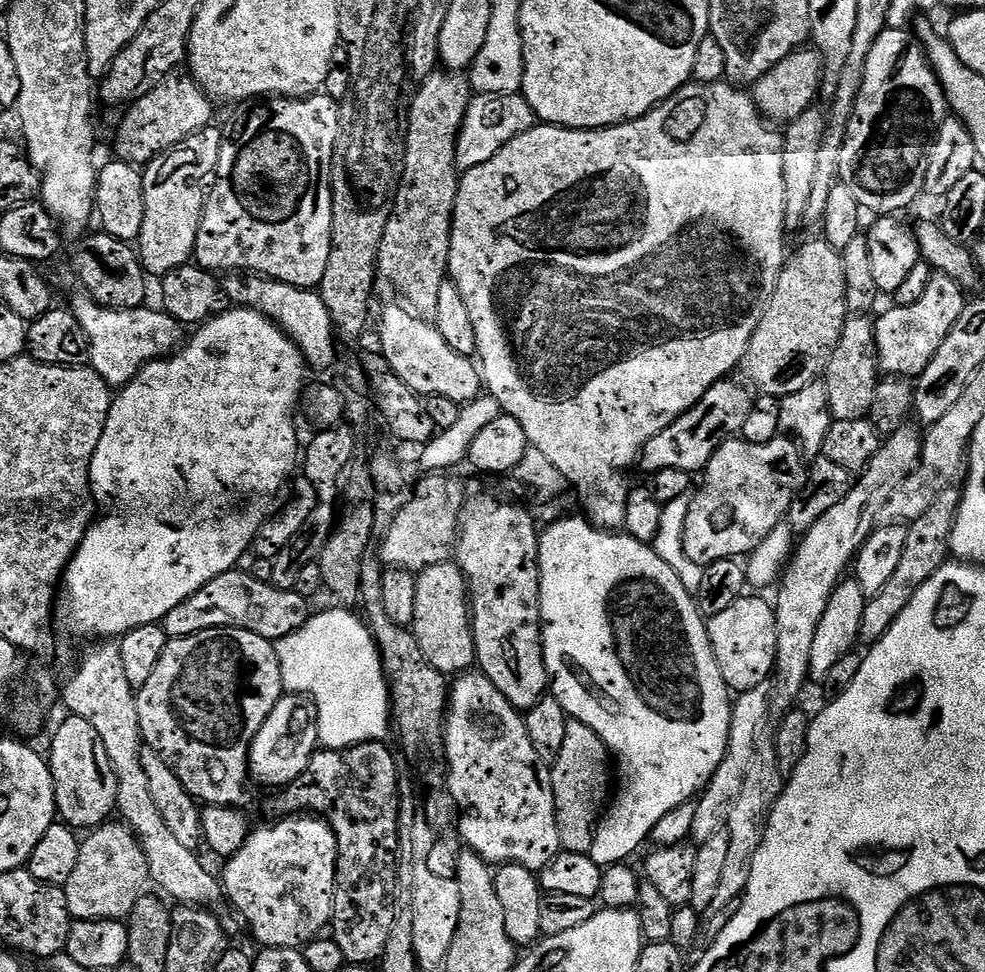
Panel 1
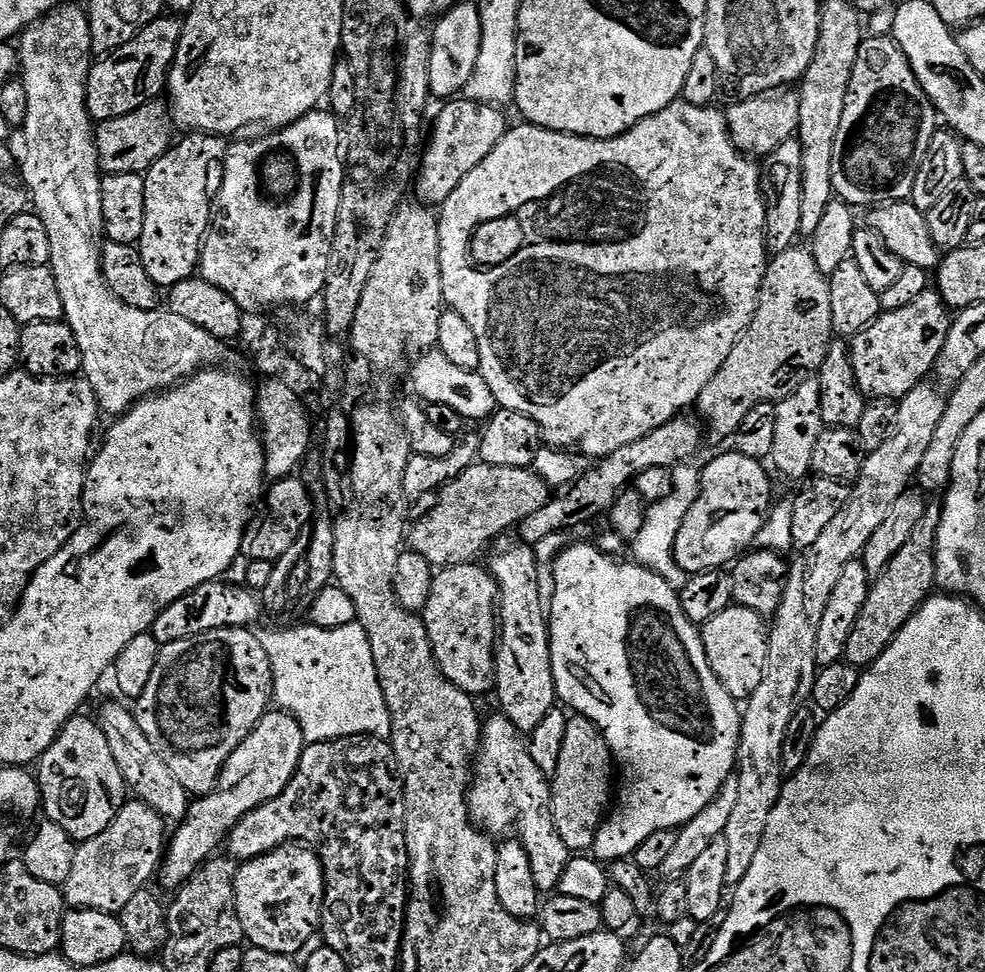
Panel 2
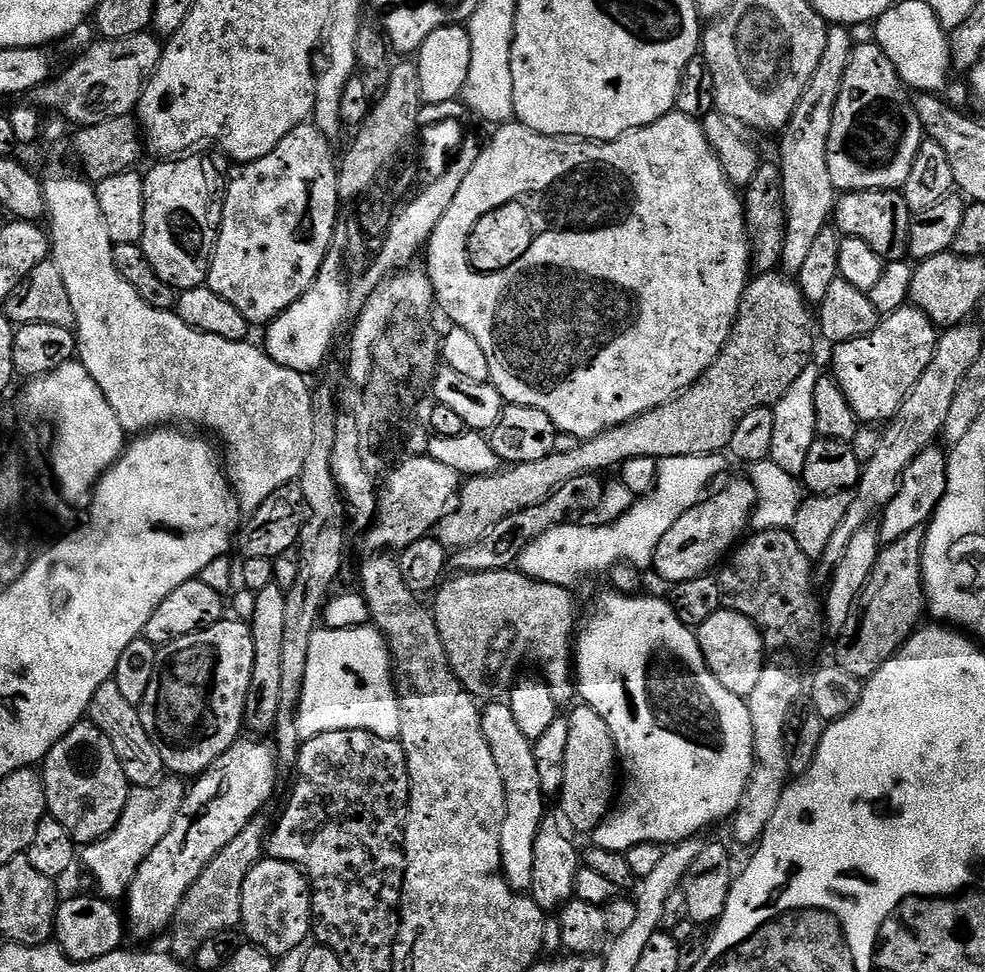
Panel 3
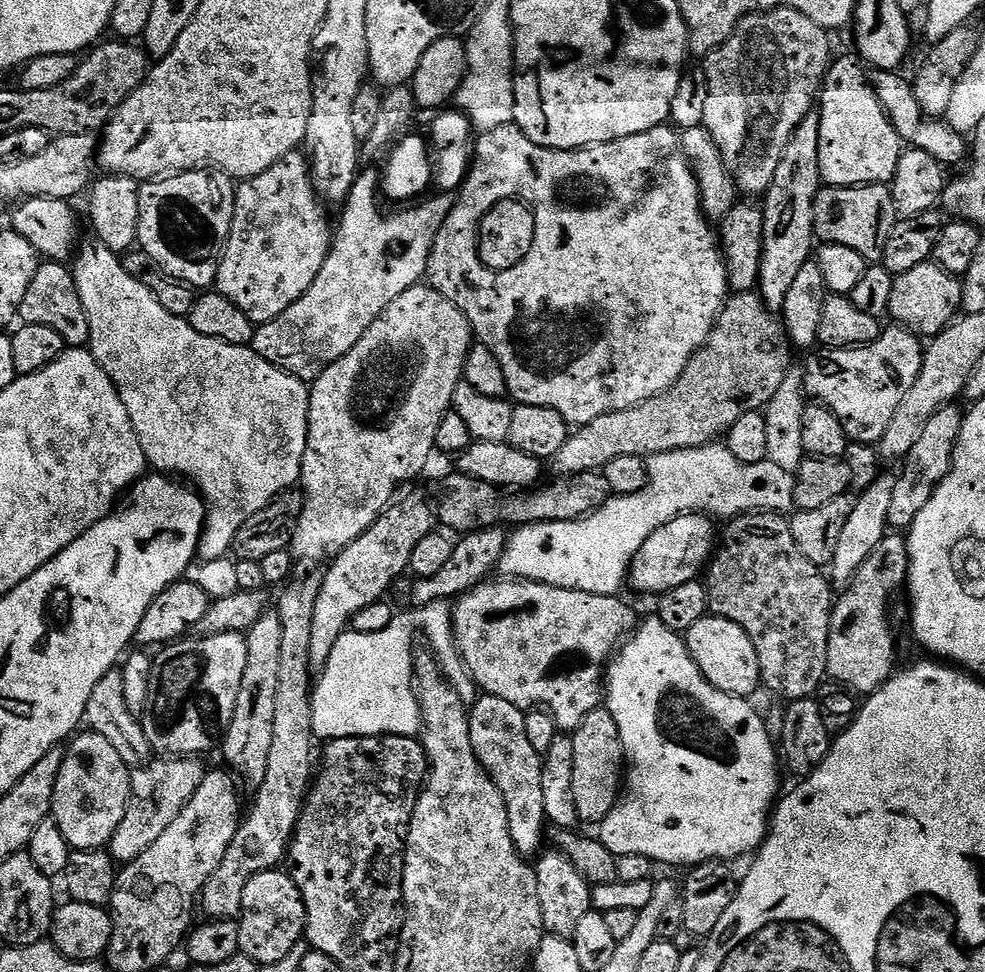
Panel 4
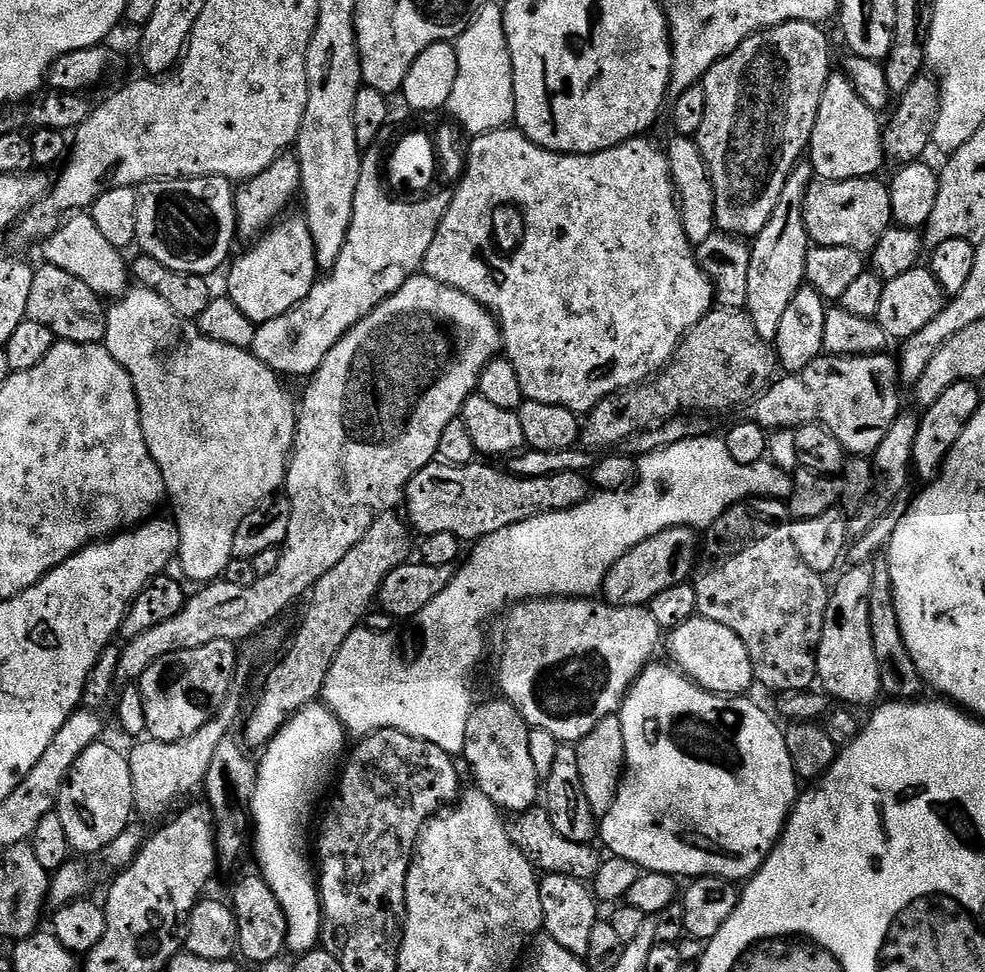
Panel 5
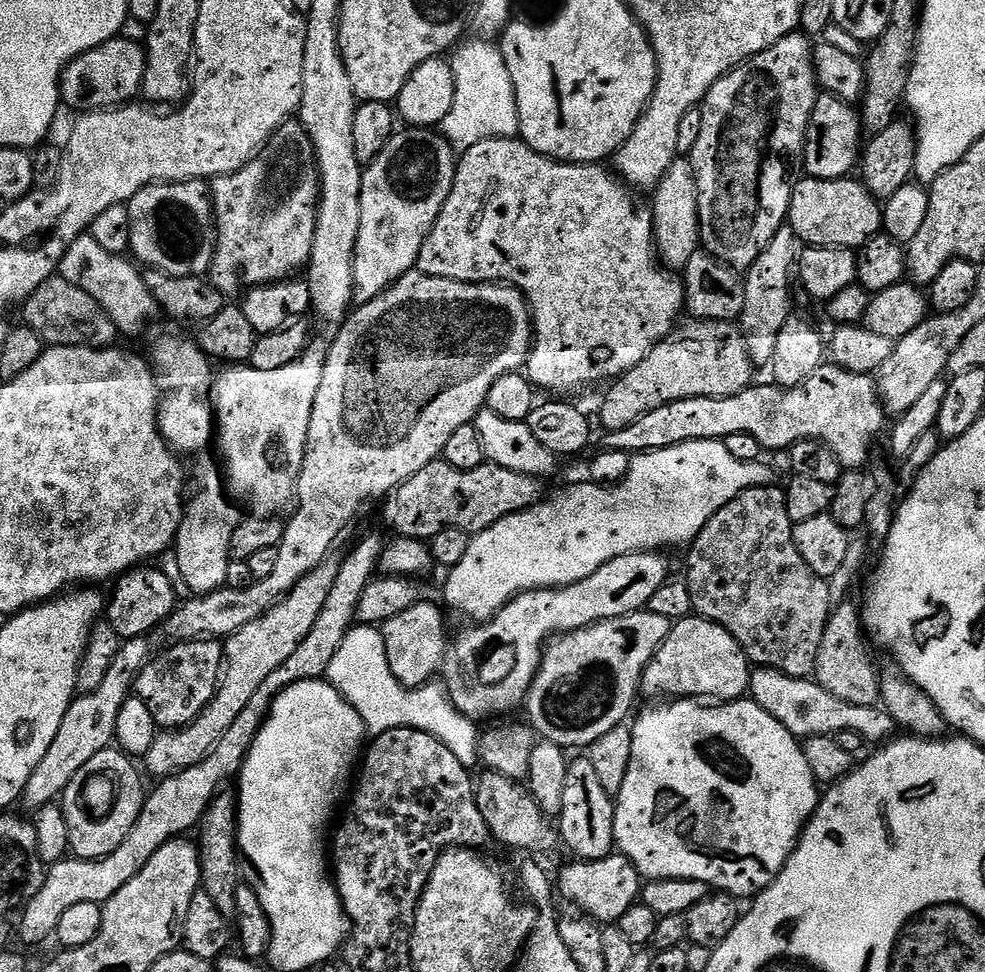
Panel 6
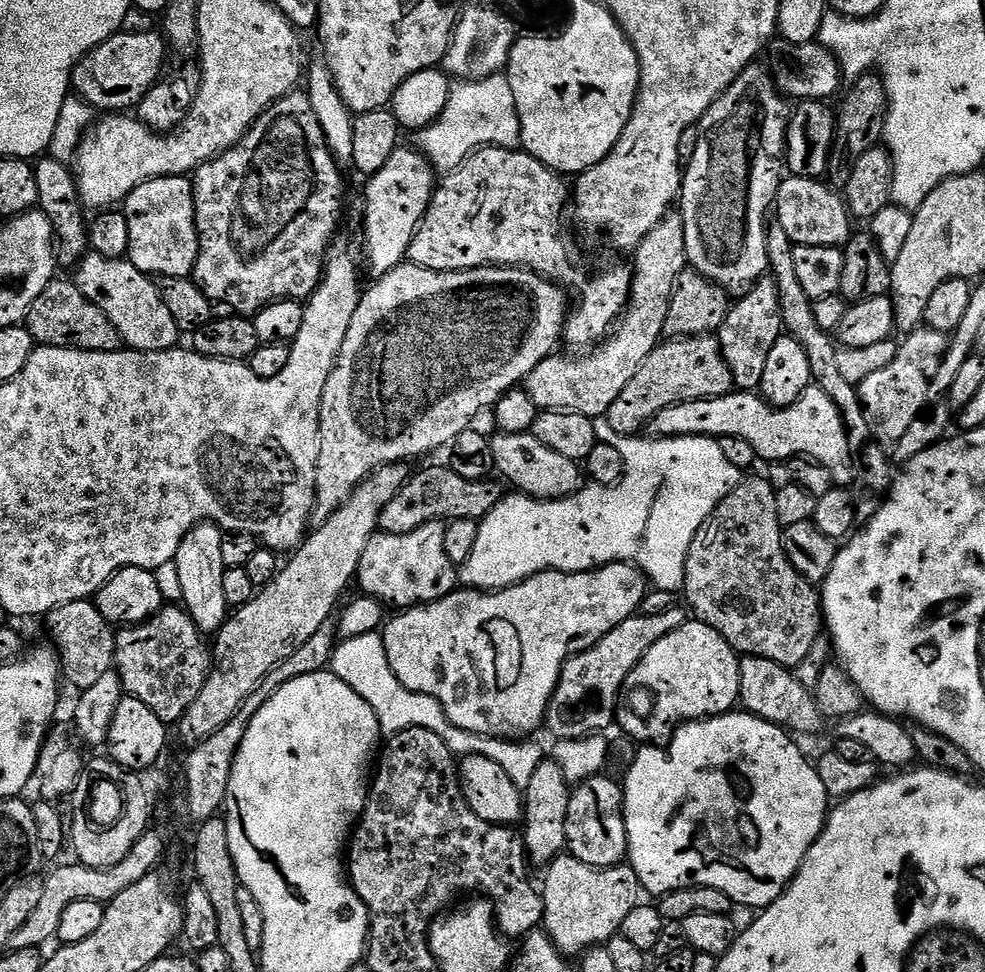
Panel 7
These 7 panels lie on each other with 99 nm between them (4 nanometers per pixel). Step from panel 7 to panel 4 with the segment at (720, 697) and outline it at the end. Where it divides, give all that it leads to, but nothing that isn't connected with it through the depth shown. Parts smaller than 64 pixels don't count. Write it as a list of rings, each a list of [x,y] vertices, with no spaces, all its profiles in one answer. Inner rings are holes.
[[[711,614],[704,616],[702,622],[690,626],[686,643],[698,670],[702,670],[702,674],[715,688],[731,696],[755,697],[756,688],[761,687],[758,650],[754,650],[750,634],[746,634],[738,622]]]

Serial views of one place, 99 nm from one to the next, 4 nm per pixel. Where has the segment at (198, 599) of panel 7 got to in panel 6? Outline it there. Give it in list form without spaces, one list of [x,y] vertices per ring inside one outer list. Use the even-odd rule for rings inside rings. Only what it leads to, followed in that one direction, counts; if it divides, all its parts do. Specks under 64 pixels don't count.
[[[219,467],[202,469],[196,476],[196,484],[200,487],[200,493],[187,501],[180,528],[176,531],[174,555],[178,570],[182,570],[182,578],[186,578],[189,593],[205,596],[227,585],[226,570],[232,560],[232,529],[240,523],[242,512],[226,495],[226,485]]]

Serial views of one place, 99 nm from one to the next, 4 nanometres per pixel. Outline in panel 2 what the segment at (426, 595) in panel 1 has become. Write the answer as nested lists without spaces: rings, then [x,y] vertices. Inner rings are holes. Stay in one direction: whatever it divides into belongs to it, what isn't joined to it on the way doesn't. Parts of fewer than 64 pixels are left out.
[[[469,562],[439,569],[432,577],[430,598],[424,611],[424,625],[430,634],[434,656],[442,674],[458,690],[473,698],[480,698],[483,692],[491,693],[496,686],[496,646],[498,643],[498,589],[496,579],[487,567],[479,568],[479,563]]]

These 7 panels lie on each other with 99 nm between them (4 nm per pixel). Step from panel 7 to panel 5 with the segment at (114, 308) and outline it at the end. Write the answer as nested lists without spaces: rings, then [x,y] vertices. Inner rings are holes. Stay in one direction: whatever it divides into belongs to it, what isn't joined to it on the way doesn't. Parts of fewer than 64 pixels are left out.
[[[90,214],[69,215],[60,229],[43,241],[42,248],[43,263],[58,266],[58,270],[66,270],[66,274],[74,274],[74,278],[82,278],[82,282],[102,298],[119,298],[130,287],[130,264],[127,259],[124,261],[125,253],[106,242]]]

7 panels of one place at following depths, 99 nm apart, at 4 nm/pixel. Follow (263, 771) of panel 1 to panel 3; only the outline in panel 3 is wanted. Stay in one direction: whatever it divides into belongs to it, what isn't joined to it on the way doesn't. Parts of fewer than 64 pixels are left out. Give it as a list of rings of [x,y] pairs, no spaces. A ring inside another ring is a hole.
[[[241,738],[230,746],[230,750],[226,750],[218,759],[207,768],[205,772],[195,777],[196,784],[187,789],[184,805],[180,808],[178,818],[174,818],[174,826],[170,826],[170,830],[166,833],[166,838],[162,838],[162,842],[158,842],[158,846],[154,846],[154,850],[150,850],[150,854],[146,858],[146,862],[142,862],[142,866],[138,868],[138,874],[134,878],[132,885],[128,887],[126,897],[126,905],[128,904],[128,912],[126,908],[126,924],[132,932],[140,940],[148,940],[151,936],[156,936],[160,931],[167,929],[171,925],[172,920],[178,914],[178,906],[182,906],[182,898],[190,890],[190,886],[194,886],[194,882],[198,882],[198,874],[202,874],[202,870],[206,870],[206,866],[210,866],[210,862],[214,862],[214,858],[218,858],[218,854],[222,850],[226,850],[226,846],[230,846],[230,842],[234,842],[234,838],[238,838],[238,834],[242,834],[242,830],[252,821],[255,816],[261,815],[265,811],[264,803],[271,798],[276,792],[276,768],[278,769],[278,757],[274,751],[273,745],[268,742],[261,742],[256,738]]]

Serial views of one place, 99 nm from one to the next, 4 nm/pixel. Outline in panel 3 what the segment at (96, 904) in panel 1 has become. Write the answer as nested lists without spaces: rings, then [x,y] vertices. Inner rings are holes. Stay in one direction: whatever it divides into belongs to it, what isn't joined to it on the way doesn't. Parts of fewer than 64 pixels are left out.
[[[164,778],[148,787],[133,787],[129,791],[122,818],[112,827],[112,831],[103,840],[83,845],[82,864],[84,860],[85,870],[96,883],[95,891],[103,899],[120,902],[127,897],[128,887],[134,882],[138,868],[146,862],[150,850],[166,838],[170,826],[174,826],[174,818],[178,818],[185,795],[186,784],[180,778]]]

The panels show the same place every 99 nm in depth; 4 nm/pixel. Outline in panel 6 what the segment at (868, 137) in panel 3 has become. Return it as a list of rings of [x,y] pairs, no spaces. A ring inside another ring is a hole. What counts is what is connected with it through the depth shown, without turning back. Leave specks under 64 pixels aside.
[[[827,94],[817,95],[816,105],[812,111],[812,117],[808,123],[808,133],[804,135],[804,166],[803,171],[808,176],[813,176],[819,180],[843,180],[849,175],[848,172],[857,167],[862,155],[862,125],[857,109],[844,100],[839,100],[837,96]]]

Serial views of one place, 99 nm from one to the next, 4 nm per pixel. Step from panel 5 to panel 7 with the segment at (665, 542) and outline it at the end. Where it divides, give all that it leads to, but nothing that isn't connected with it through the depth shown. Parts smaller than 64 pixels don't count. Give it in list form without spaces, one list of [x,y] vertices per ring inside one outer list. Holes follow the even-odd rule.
[[[603,564],[600,568],[591,568],[589,572],[539,572],[530,579],[523,580],[520,584],[511,584],[509,588],[495,590],[461,587],[441,600],[435,600],[433,604],[420,604],[417,608],[401,611],[393,620],[391,617],[383,625],[382,635],[386,646],[388,668],[393,677],[398,682],[402,682],[402,686],[406,690],[434,697],[442,706],[446,718],[450,718],[450,722],[454,726],[479,736],[515,741],[517,738],[524,738],[520,736],[530,735],[536,727],[541,727],[544,724],[544,715],[558,684],[558,678],[564,669],[564,663],[570,657],[590,650],[590,646],[594,646],[602,638],[606,638],[606,634],[610,634],[610,630],[614,630],[614,626],[626,622],[626,618],[637,615],[642,598],[649,590],[650,585],[645,580],[643,572],[635,568],[633,564]]]

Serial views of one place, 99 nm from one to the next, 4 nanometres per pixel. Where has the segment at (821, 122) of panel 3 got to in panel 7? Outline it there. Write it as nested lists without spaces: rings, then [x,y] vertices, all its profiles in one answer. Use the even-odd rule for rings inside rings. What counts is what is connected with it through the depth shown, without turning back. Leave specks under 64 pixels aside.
[[[771,278],[758,281],[747,294],[739,297],[729,307],[726,322],[718,330],[718,339],[720,352],[726,358],[726,366],[730,366],[732,383],[739,391],[759,389],[762,370],[766,370],[766,358],[783,332],[782,314],[778,310],[778,292]]]

